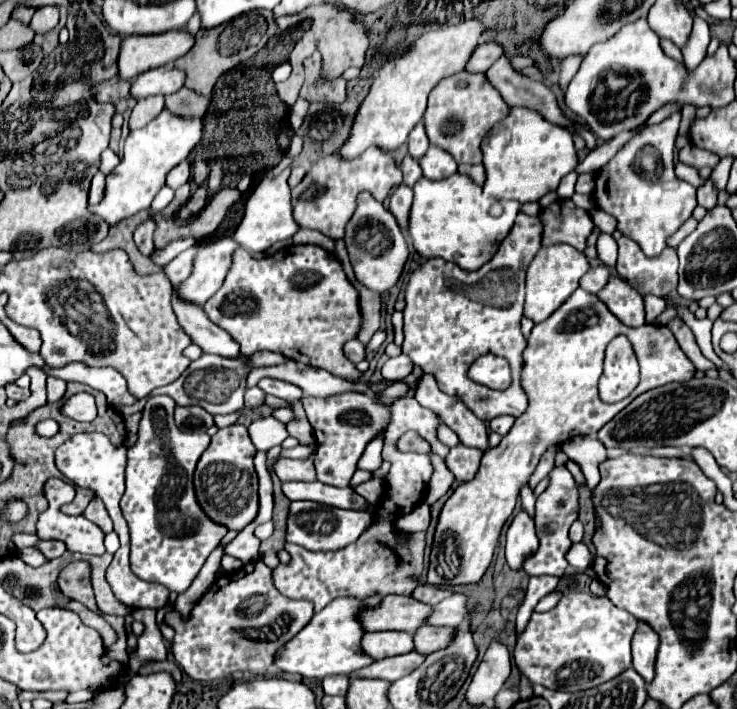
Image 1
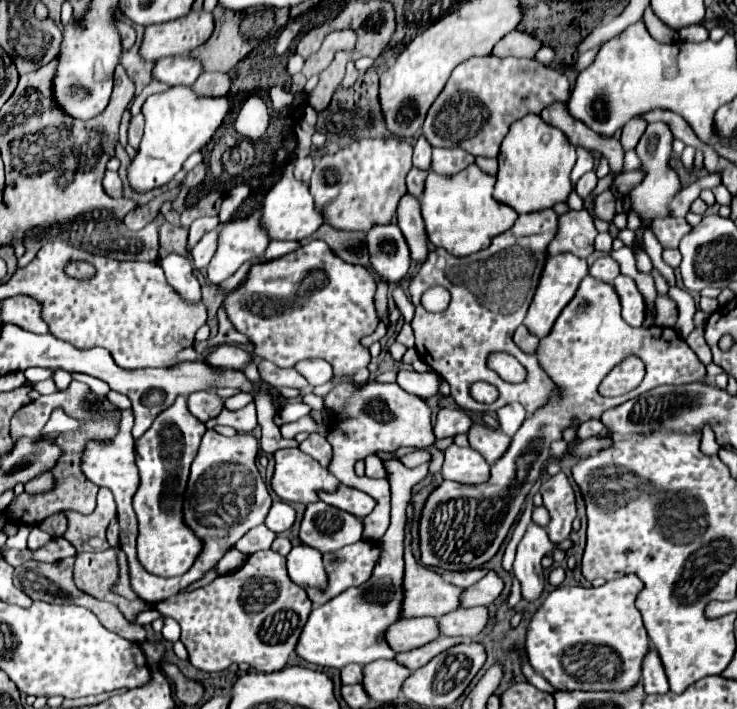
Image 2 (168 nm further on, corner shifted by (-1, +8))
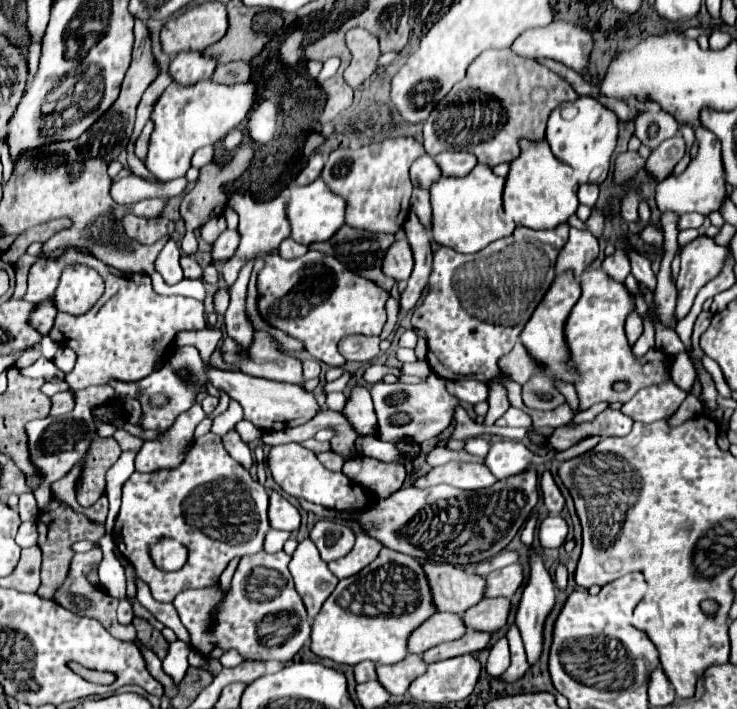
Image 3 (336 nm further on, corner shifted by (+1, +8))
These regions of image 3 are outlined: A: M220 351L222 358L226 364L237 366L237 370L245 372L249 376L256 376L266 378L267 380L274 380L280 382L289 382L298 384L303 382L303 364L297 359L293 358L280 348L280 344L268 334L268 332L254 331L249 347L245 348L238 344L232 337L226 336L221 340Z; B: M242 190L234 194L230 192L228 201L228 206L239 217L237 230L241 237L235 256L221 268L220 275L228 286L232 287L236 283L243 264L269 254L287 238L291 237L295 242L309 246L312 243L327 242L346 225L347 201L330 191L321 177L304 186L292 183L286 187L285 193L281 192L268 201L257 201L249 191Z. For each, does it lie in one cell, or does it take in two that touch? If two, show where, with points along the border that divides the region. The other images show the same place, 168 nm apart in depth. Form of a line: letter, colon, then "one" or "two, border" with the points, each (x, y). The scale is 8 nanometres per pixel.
A: one
B: two, border (285, 193), (287, 197), (285, 209), (290, 224), (291, 236)

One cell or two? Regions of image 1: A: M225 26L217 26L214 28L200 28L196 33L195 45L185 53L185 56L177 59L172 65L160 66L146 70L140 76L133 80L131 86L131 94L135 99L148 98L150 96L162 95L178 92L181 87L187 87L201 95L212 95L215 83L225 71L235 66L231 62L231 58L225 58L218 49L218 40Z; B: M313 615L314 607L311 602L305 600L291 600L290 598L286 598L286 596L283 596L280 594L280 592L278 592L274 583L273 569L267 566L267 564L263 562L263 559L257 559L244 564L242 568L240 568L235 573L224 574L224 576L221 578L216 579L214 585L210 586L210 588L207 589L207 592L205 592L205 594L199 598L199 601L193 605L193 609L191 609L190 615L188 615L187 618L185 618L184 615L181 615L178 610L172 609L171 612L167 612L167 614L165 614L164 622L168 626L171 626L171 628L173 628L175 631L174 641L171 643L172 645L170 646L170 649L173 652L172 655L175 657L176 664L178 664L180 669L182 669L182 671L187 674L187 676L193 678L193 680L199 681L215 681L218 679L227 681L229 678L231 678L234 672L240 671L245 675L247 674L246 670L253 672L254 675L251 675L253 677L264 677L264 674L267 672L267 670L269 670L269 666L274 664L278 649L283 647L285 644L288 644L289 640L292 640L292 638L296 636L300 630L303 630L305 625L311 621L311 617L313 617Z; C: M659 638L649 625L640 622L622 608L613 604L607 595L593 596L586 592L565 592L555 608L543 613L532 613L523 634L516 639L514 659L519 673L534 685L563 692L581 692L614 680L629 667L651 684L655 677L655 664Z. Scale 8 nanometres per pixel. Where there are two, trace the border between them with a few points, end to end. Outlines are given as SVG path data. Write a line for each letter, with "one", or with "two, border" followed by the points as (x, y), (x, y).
A: two, border (173, 64), (184, 72), (184, 86)
B: one
C: two, border (640, 622), (630, 641), (632, 666)

